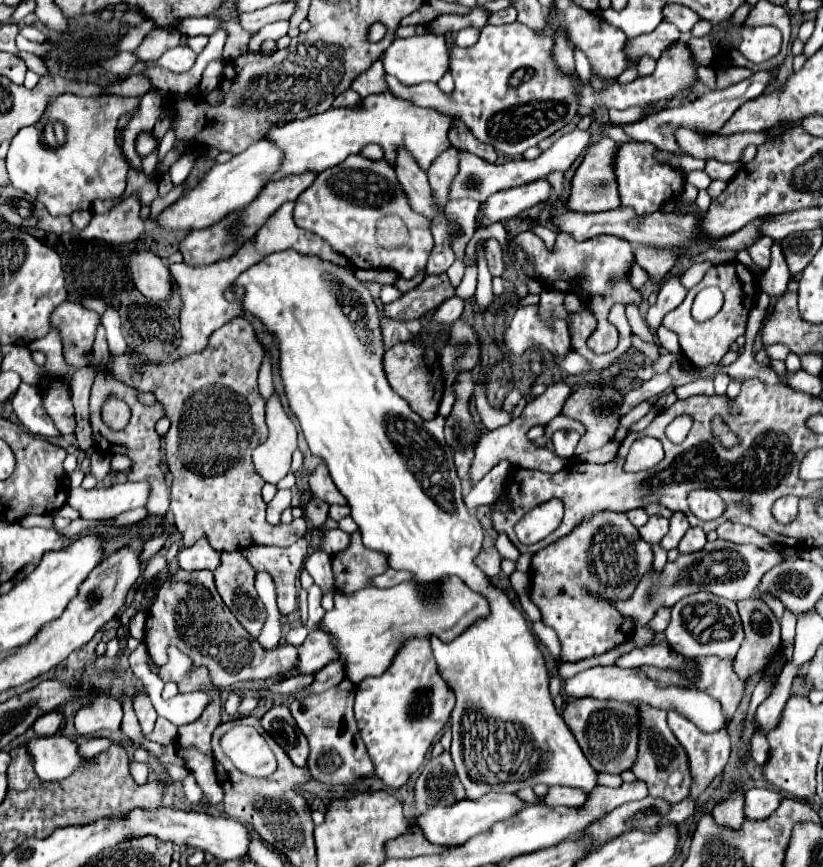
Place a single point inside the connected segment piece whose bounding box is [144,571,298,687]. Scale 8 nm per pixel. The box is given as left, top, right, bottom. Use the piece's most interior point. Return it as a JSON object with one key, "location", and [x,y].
{"location":[187,612]}

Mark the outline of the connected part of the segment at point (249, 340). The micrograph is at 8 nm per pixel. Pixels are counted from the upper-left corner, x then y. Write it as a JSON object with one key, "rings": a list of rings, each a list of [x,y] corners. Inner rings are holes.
{"rings":[[[242,319],[242,327],[220,327],[202,353],[194,353],[164,365],[148,365],[144,373],[132,373],[128,359],[130,353],[112,355],[108,361],[108,371],[114,379],[126,385],[138,387],[140,391],[152,391],[170,419],[170,431],[164,439],[166,443],[166,463],[172,473],[170,485],[170,509],[174,515],[176,529],[182,533],[186,547],[192,547],[198,539],[209,538],[210,544],[218,552],[233,552],[246,549],[250,545],[288,547],[304,537],[307,524],[304,518],[297,518],[290,525],[270,525],[266,521],[266,503],[260,495],[264,479],[256,473],[252,465],[252,451],[266,441],[268,427],[264,419],[264,405],[258,391],[258,369],[260,369],[262,343],[256,339],[256,331],[250,321]]]}

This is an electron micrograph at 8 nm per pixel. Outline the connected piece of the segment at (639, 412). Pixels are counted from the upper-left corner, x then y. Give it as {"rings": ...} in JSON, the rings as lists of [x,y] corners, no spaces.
{"rings":[[[642,401],[640,405],[636,405],[636,407],[620,421],[620,429],[618,429],[618,433],[616,433],[616,439],[622,439],[622,437],[626,435],[626,429],[628,429],[634,421],[642,419],[644,415],[648,415],[648,411],[652,409],[652,405],[654,405],[654,401]]]}

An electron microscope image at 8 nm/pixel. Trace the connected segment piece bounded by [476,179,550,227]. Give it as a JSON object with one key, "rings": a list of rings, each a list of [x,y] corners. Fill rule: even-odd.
{"rings":[[[546,179],[528,183],[516,189],[494,193],[492,197],[488,197],[488,201],[480,205],[476,223],[480,227],[488,227],[492,223],[518,217],[522,211],[530,209],[532,205],[542,203],[548,197],[548,193],[550,193],[550,183]]]}

